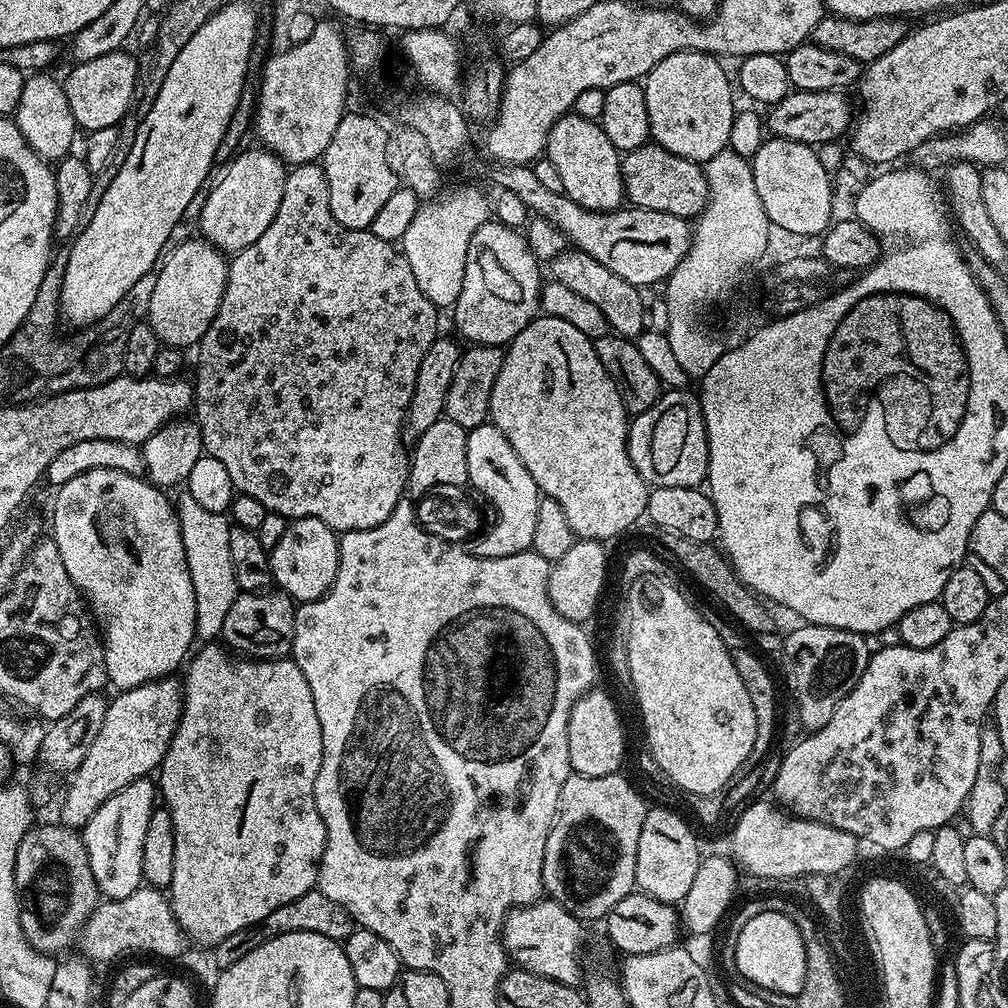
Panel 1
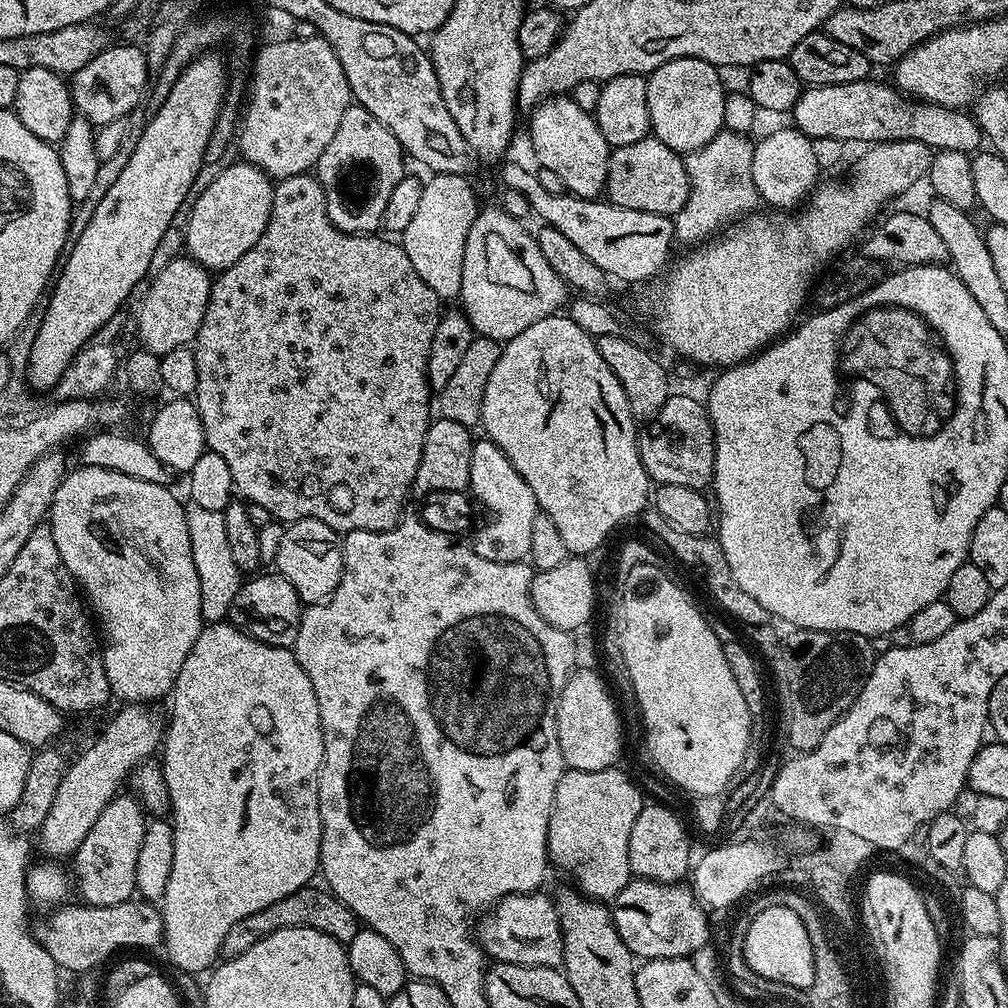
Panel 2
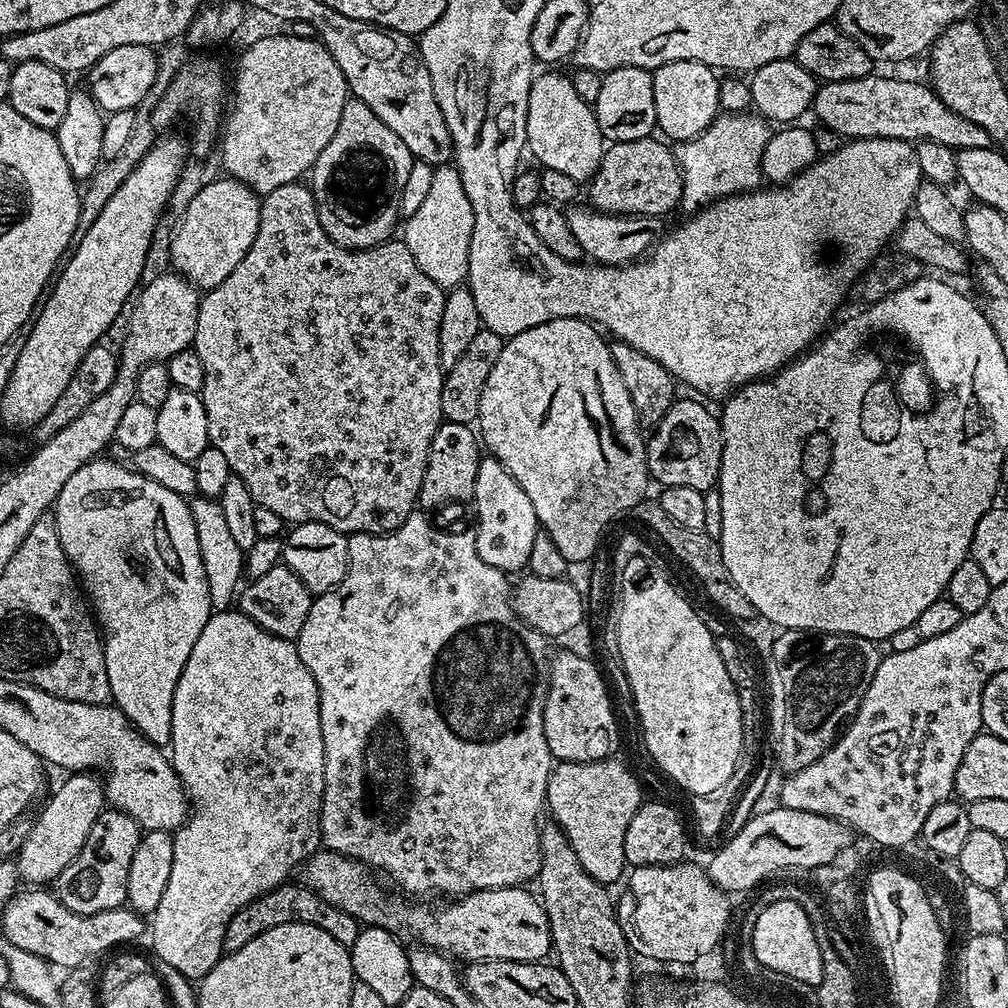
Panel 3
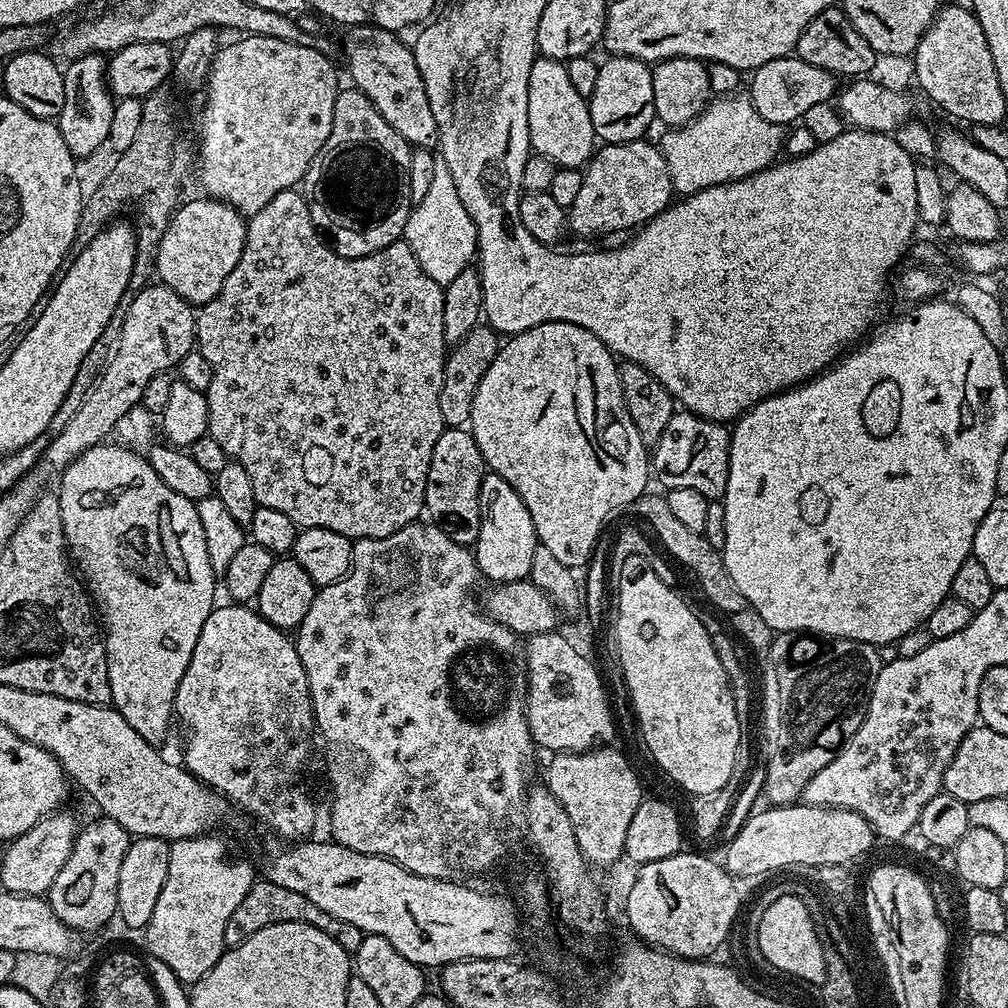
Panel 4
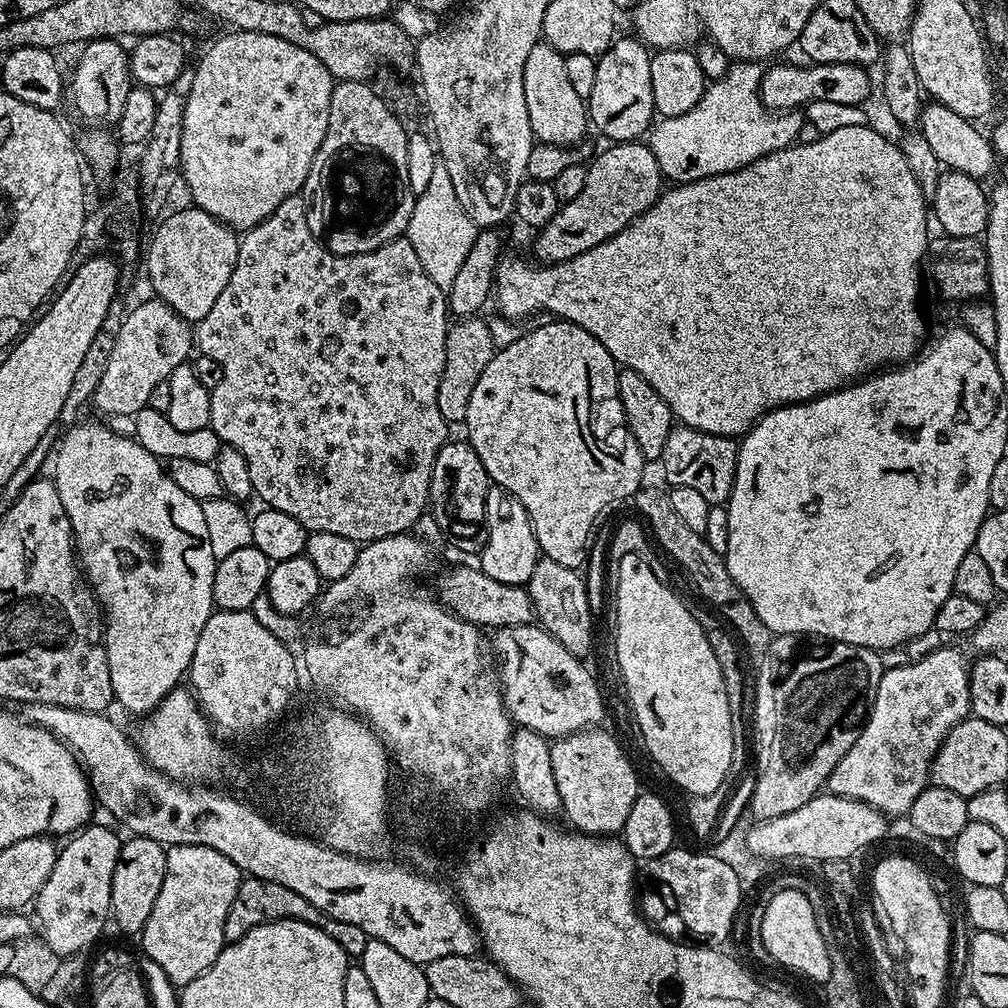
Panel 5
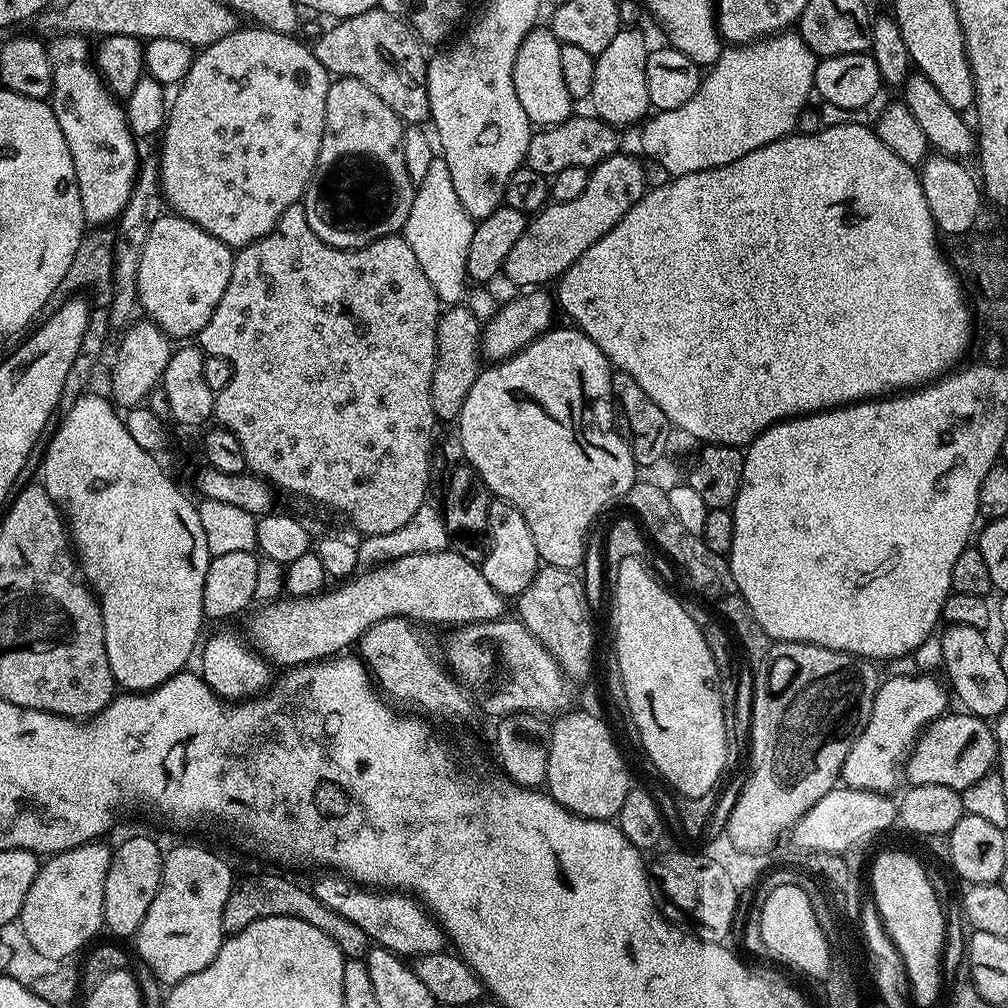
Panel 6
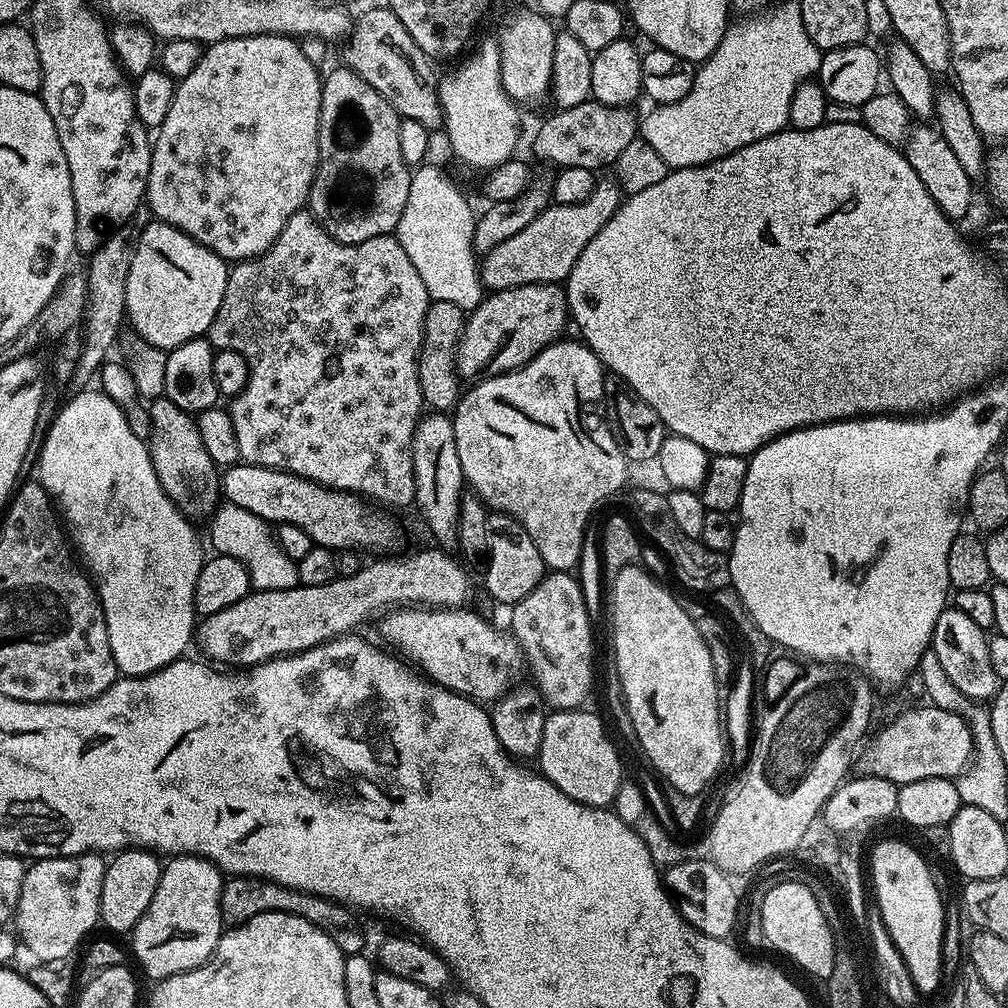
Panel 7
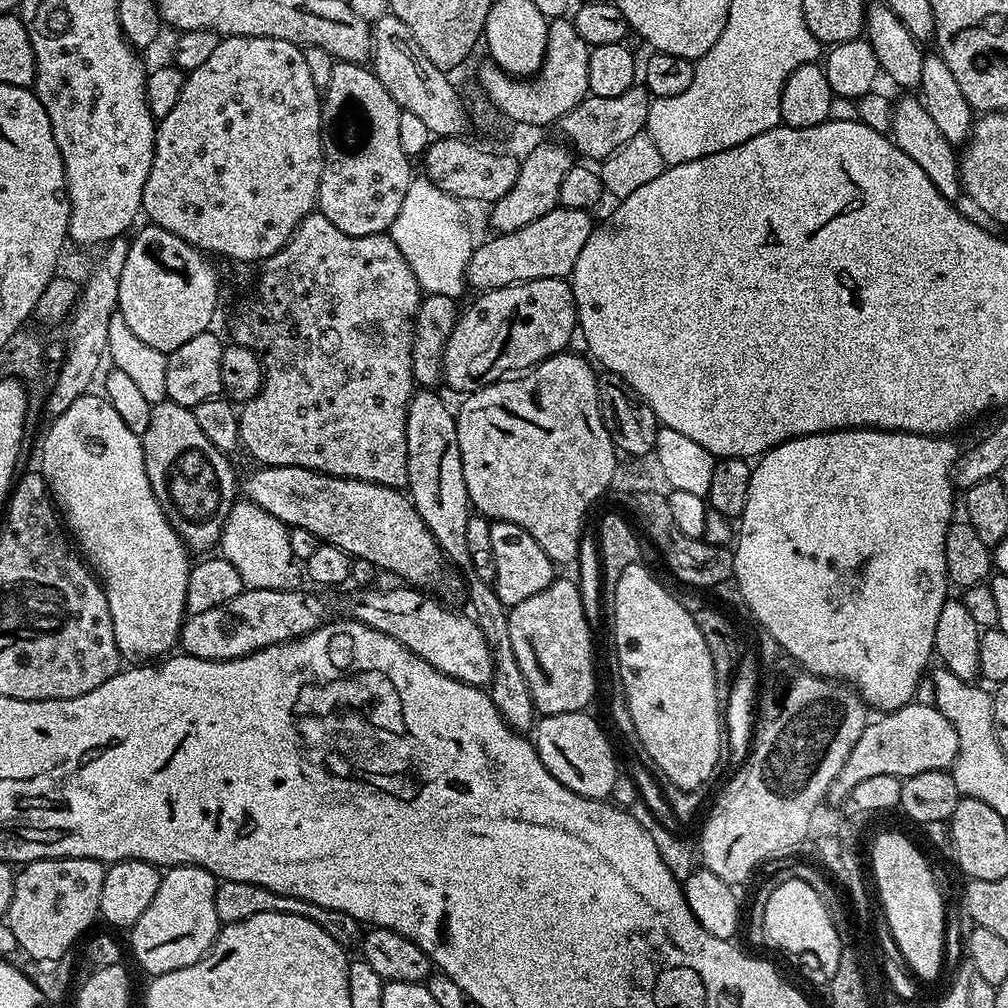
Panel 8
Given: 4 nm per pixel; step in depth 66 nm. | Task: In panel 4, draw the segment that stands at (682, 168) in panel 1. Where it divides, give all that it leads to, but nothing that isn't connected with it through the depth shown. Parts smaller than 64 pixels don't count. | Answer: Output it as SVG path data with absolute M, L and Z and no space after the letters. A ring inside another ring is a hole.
M648 138L597 147L583 173L578 199L566 212L566 228L571 235L604 236L627 228L639 229L674 200L666 158Z

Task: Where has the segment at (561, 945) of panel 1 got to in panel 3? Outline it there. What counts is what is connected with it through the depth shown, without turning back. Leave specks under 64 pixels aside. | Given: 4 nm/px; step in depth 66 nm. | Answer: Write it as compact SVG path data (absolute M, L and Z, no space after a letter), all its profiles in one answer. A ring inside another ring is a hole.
M318 850L310 859L302 865L302 883L312 892L317 892L322 900L330 902L330 906L338 906L338 910L344 910L346 914L360 921L361 925L374 928L384 928L392 932L401 941L409 942L416 946L432 948L436 952L442 952L445 956L455 958L460 962L473 960L526 960L540 962L544 956L553 951L552 931L548 925L548 915L543 903L535 895L532 896L524 886L515 888L487 888L481 892L472 892L468 896L459 897L455 902L436 902L440 904L424 904L428 902L413 902L403 895L391 896L383 892L376 885L376 880L368 865L361 864L358 860L352 860L337 852Z

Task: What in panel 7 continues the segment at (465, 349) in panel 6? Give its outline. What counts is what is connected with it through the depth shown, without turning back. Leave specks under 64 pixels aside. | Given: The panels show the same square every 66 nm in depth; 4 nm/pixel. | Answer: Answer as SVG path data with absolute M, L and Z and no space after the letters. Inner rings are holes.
M433 300L429 303L424 323L424 346L420 350L420 385L425 405L433 413L451 413L460 403L462 381L456 373L456 347L464 333L465 319L465 309L454 306L454 302Z

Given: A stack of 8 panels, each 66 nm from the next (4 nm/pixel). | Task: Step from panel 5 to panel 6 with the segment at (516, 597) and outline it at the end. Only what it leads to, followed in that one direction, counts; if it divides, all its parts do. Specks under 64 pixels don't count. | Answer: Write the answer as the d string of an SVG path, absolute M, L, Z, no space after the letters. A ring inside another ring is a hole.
M451 550L436 553L408 554L405 557L391 560L388 563L384 563L371 570L361 571L359 574L353 575L351 578L337 583L336 586L337 588L329 587L327 590L319 592L317 596L281 598L273 603L263 605L263 607L259 609L260 613L258 613L252 620L252 640L250 639L251 647L255 648L265 660L271 662L273 665L284 664L283 666L299 666L302 664L311 664L325 658L331 658L337 654L343 653L345 650L351 649L348 647L350 647L351 644L353 647L353 645L359 641L360 637L370 630L370 626L382 622L386 618L403 616L413 622L425 622L424 620L430 620L434 624L463 626L465 624L484 624L487 620L498 620L505 615L504 604L506 604L506 598L498 590L494 590L494 586L490 586L490 582L486 582L483 567L479 564L472 564L466 558L462 558L462 554L458 554Z

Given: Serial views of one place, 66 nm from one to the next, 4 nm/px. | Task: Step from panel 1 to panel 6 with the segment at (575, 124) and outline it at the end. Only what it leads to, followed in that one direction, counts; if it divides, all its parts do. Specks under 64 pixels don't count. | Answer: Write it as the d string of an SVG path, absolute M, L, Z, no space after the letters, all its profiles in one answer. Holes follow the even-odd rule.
M551 27L531 28L518 46L518 58L514 58L514 94L526 110L526 118L540 128L554 128L574 115L574 101L570 90L566 90L566 78L562 78L561 42L552 33Z

